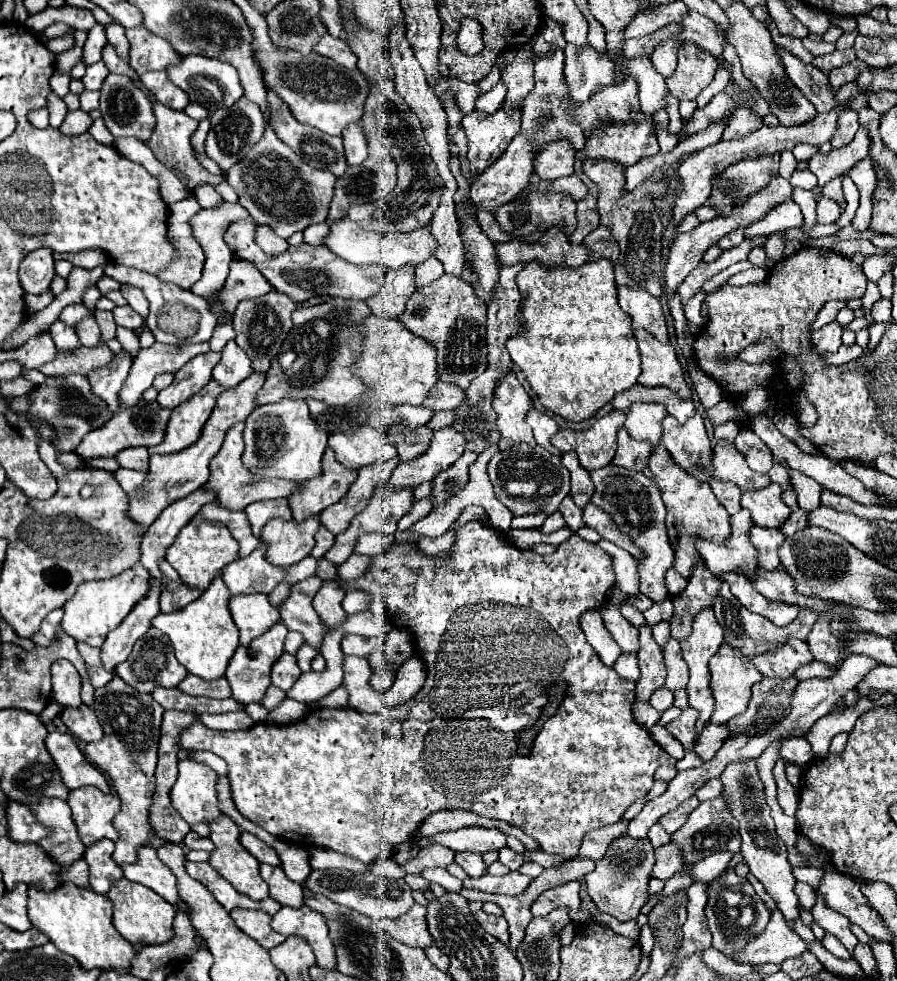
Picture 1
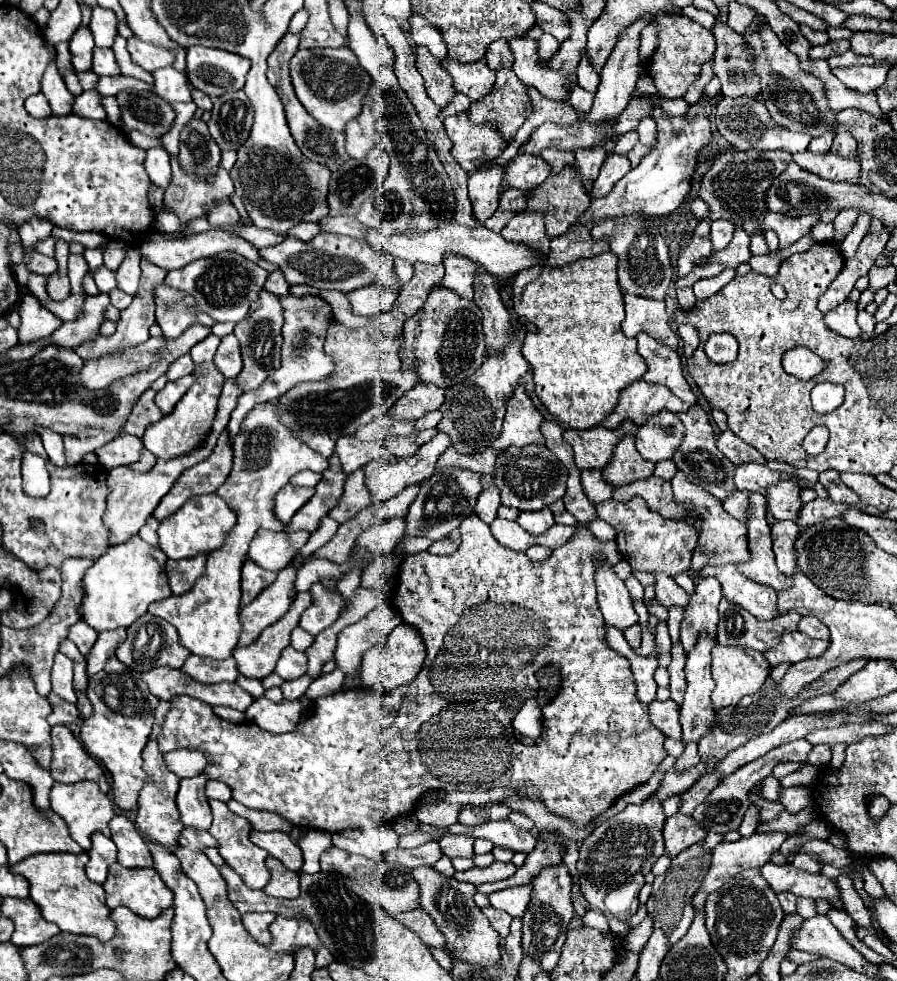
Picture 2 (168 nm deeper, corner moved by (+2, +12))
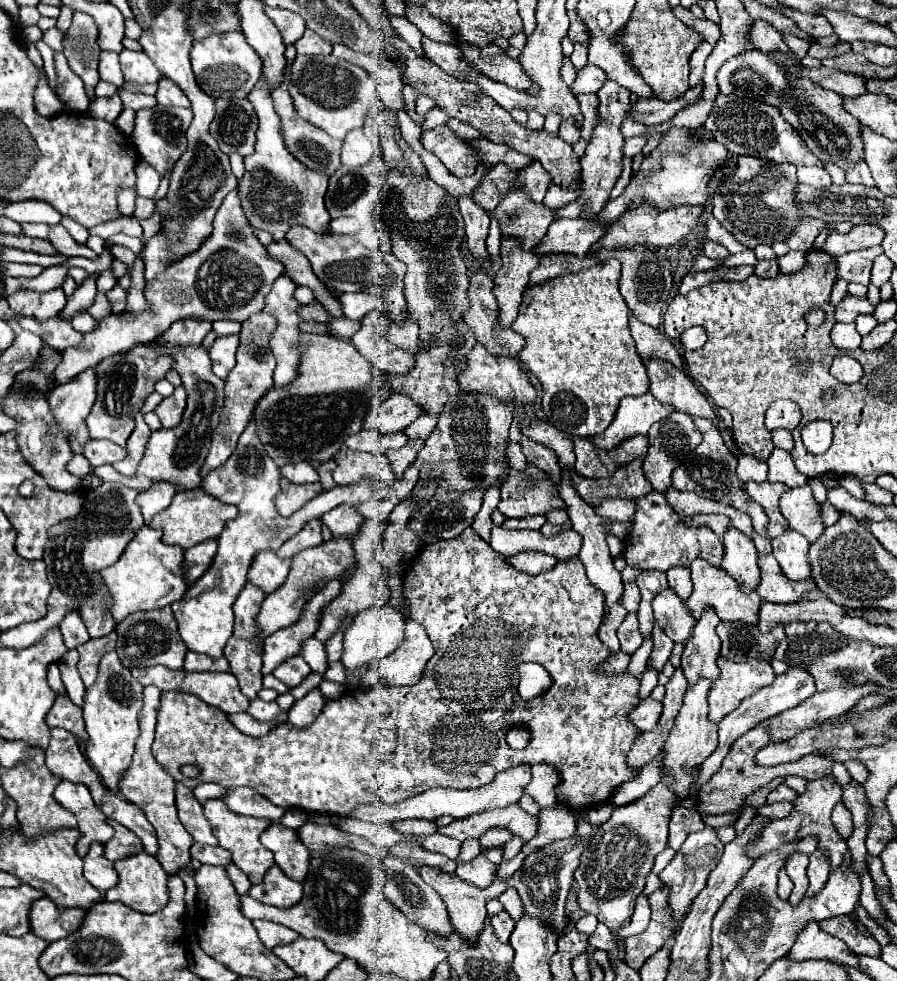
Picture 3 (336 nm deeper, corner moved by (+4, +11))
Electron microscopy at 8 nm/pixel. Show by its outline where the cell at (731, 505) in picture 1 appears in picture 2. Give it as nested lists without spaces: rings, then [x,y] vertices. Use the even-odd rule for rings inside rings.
[[[733,490],[733,494],[729,494],[729,498],[725,498],[723,502],[723,508],[737,520],[745,522],[747,516],[745,516],[745,508],[747,508],[747,496],[749,492],[741,492],[741,490]]]

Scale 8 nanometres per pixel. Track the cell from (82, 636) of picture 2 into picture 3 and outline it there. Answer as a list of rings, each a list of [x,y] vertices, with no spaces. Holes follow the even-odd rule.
[[[67,613],[65,619],[59,623],[59,629],[61,629],[63,641],[69,649],[89,641],[89,633],[87,633],[87,629],[85,629],[85,625],[77,613]]]

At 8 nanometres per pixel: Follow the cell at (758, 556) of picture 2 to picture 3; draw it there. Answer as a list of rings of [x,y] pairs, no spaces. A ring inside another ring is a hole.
[[[759,555],[759,567],[761,567],[761,583],[757,587],[757,593],[771,603],[799,603],[803,601],[805,593],[817,589],[811,579],[791,583],[777,565],[777,559],[773,555]]]

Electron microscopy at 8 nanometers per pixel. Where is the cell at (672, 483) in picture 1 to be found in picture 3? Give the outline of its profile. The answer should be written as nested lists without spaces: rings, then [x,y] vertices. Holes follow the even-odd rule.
[[[731,527],[723,535],[725,545],[725,557],[723,557],[723,569],[739,581],[739,587],[743,591],[755,591],[761,579],[761,571],[757,565],[757,549],[753,541]]]

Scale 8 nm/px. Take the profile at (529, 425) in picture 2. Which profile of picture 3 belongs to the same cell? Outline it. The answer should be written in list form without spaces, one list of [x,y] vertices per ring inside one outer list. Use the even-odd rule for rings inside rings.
[[[521,435],[521,447],[523,447],[523,453],[527,457],[527,461],[535,467],[539,467],[541,471],[545,471],[549,475],[551,481],[559,483],[559,475],[561,475],[561,467],[557,465],[557,457],[551,449],[527,439],[525,435]]]

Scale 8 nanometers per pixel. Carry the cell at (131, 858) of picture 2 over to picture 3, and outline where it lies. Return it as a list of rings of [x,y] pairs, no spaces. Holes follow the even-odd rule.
[[[107,819],[107,823],[115,829],[115,835],[105,843],[105,857],[109,861],[117,861],[117,859],[123,859],[131,853],[143,851],[141,839],[133,831],[129,831],[127,827],[115,823],[113,819]]]

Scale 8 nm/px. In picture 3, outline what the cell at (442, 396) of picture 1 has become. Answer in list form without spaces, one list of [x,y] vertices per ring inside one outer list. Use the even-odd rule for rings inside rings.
[[[393,393],[387,401],[379,403],[367,413],[363,429],[379,433],[397,433],[411,425],[419,415],[423,415],[423,411],[411,397]]]

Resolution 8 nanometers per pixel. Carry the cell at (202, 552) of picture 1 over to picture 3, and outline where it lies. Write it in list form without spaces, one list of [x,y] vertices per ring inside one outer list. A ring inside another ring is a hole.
[[[197,487],[197,489],[191,489],[191,491],[177,491],[171,505],[167,509],[159,511],[159,515],[153,517],[149,527],[161,527],[163,529],[163,543],[179,545],[183,549],[189,549],[189,547],[193,547],[201,541],[219,537],[225,523],[229,519],[235,519],[235,517],[237,517],[237,507],[235,505],[221,503],[219,499],[211,497],[201,487]]]

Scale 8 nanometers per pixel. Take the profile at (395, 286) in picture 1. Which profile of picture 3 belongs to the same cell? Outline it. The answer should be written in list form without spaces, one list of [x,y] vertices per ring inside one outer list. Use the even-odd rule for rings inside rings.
[[[343,293],[343,295],[339,295],[339,301],[343,305],[345,317],[357,319],[357,321],[361,321],[363,315],[367,315],[369,311],[375,309],[373,297],[363,297],[363,293]]]

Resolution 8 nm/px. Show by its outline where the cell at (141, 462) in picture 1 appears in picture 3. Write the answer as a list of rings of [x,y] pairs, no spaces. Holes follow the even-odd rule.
[[[89,439],[85,445],[83,445],[83,455],[89,459],[91,467],[99,467],[99,465],[105,465],[105,463],[115,463],[115,461],[121,461],[127,451],[111,441],[103,441],[103,439]]]

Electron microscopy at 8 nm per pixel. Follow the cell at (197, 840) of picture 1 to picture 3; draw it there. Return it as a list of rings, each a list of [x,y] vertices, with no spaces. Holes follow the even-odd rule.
[[[195,843],[191,847],[191,855],[193,855],[193,859],[197,859],[201,863],[207,863],[207,865],[227,867],[231,863],[231,855],[225,849],[221,849],[221,847],[209,847],[209,845]]]

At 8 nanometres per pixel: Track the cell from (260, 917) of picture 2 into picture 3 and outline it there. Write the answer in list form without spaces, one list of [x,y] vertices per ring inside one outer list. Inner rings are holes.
[[[253,921],[257,933],[259,933],[259,939],[263,941],[263,945],[267,949],[273,949],[277,945],[287,945],[291,941],[295,941],[299,937],[297,931],[291,931],[283,925],[275,925],[271,921]]]

